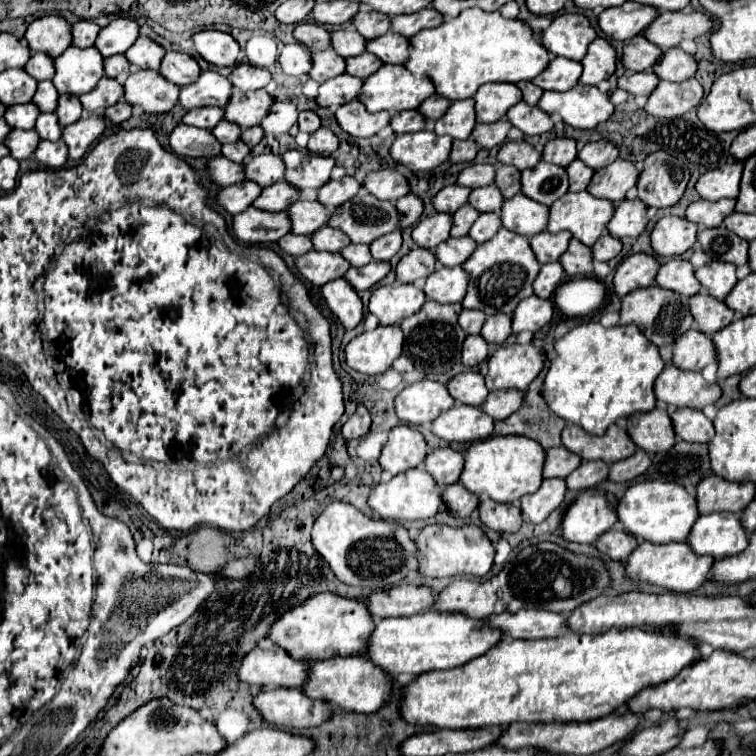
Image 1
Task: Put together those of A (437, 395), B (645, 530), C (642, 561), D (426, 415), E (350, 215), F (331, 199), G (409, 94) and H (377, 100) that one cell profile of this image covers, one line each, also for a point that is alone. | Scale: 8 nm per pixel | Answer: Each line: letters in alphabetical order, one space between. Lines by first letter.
A D
B
C
E
F
G H

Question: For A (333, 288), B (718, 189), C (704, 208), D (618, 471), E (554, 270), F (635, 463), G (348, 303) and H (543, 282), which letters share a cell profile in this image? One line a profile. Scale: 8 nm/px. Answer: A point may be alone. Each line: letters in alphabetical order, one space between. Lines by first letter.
A G
B
C
D F
E H

